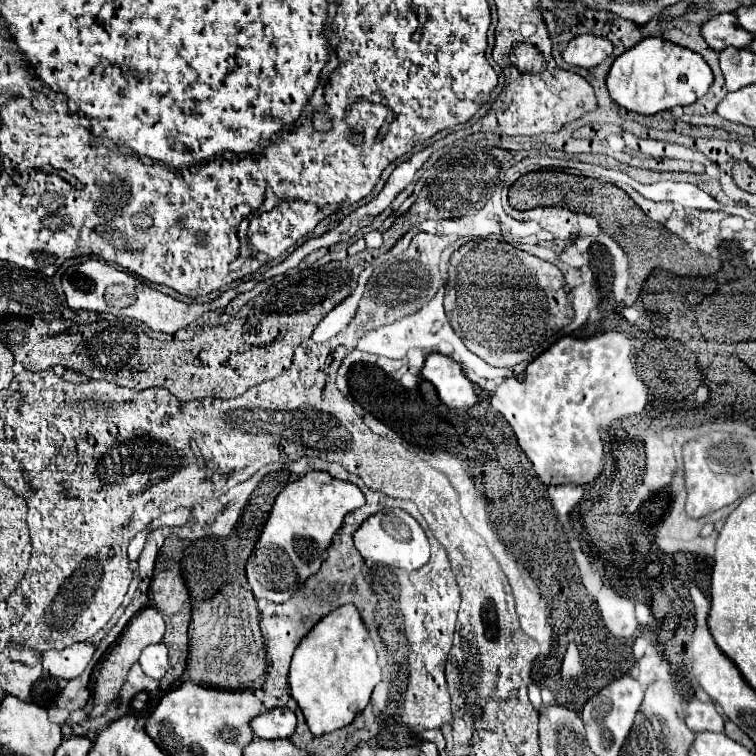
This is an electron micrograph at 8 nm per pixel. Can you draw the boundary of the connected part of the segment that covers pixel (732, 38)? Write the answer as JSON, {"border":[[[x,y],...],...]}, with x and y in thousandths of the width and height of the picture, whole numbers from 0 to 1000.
{"border":[[[954,17],[933,28],[933,33],[927,33],[927,46],[933,57],[946,67],[954,67],[964,60],[983,65],[983,62],[991,62],[996,52],[996,46],[991,46],[985,38],[978,36],[975,22],[970,17]]]}

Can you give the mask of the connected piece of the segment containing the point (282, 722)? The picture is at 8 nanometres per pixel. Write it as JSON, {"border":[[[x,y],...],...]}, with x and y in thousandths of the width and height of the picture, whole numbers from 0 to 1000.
{"border":[[[366,935],[340,946],[332,964],[345,978],[382,978],[393,962],[393,948],[380,935]]]}

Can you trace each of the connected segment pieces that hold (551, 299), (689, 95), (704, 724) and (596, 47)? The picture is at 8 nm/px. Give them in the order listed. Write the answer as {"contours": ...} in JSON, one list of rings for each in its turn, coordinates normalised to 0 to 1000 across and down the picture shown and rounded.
{"contours":[[[[647,316],[620,319],[597,337],[594,372],[589,377],[589,414],[615,459],[652,485],[679,485],[689,478],[705,478],[758,425],[758,406],[747,388],[747,366],[731,348],[681,329],[668,319]]],[[[856,49],[829,65],[811,81],[803,97],[803,118],[808,131],[819,142],[845,152],[866,152],[896,139],[914,139],[935,123],[940,110],[943,97],[927,73],[872,49]]],[[[917,925],[909,938],[909,962],[919,970],[925,967],[956,970],[956,948],[948,943],[943,927]]],[[[766,46],[753,54],[750,65],[745,67],[745,78],[753,86],[782,91],[792,86],[798,78],[808,75],[808,70],[811,65],[806,52],[790,49],[790,46]]]]}

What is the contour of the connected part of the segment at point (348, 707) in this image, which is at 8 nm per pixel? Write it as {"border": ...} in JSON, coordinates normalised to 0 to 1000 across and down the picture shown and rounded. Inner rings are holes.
{"border":[[[454,800],[427,816],[388,864],[382,911],[414,972],[459,962],[488,930],[491,911],[504,901],[496,853],[467,800]]]}

